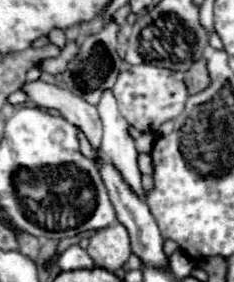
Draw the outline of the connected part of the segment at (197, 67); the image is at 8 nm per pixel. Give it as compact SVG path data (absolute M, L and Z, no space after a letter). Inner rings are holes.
M198 59L192 63L192 67L184 73L184 83L190 93L198 93L200 89L208 87L208 71L206 71L206 59Z

